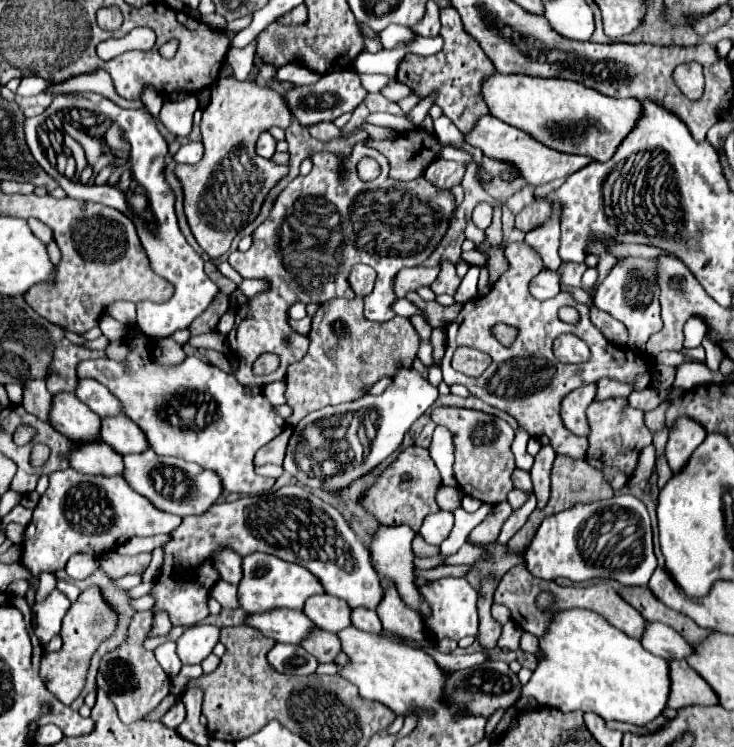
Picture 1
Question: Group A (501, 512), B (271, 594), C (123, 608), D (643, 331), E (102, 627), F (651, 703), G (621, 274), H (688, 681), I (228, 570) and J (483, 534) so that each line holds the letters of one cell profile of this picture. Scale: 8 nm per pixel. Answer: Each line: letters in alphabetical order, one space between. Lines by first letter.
A J
B
C
D G
E
F
H
I

